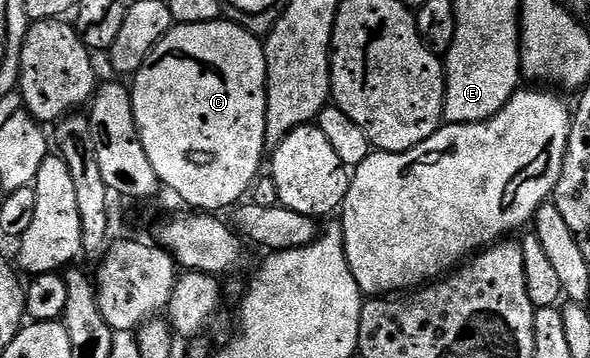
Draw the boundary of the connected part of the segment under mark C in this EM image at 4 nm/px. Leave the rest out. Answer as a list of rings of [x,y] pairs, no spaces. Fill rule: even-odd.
[[[226,22],[197,23],[196,25],[179,23],[171,27],[165,37],[152,49],[152,53],[146,58],[138,74],[133,76],[130,93],[138,136],[144,145],[144,153],[148,153],[148,161],[152,161],[152,169],[156,169],[159,184],[163,188],[171,187],[190,206],[187,208],[197,209],[202,213],[222,213],[225,207],[230,209],[243,202],[263,170],[262,154],[267,154],[268,151],[266,146],[266,53],[260,39],[257,39],[252,32],[245,31],[234,23]]]

